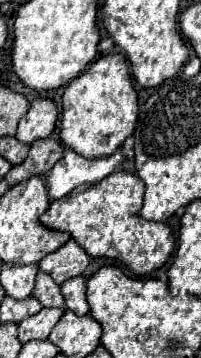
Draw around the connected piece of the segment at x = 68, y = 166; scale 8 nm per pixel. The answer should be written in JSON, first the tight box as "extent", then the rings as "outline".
{"extent":[46,148,124,200],"outline":[[[118,148],[112,156],[102,156],[96,160],[88,160],[80,156],[78,152],[66,150],[64,158],[54,164],[50,170],[46,182],[48,182],[48,194],[52,200],[58,200],[66,194],[70,194],[76,186],[82,184],[96,184],[108,174],[116,170],[124,162],[124,152]]]}

